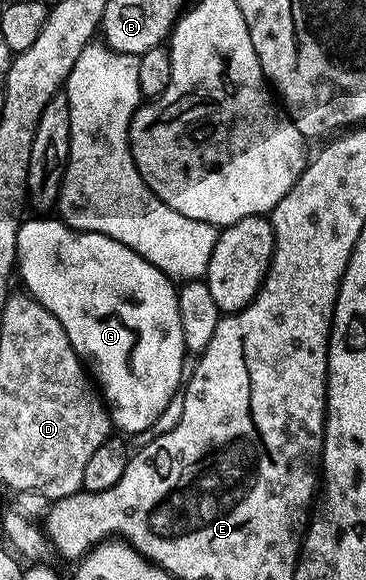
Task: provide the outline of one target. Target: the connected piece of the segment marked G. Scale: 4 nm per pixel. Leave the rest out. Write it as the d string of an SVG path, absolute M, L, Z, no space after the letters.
M55 220L36 221L33 225L28 225L28 223L21 224L18 231L18 243L16 244L18 277L24 280L25 286L23 285L23 288L28 296L33 297L46 311L50 311L50 315L54 315L54 319L58 319L58 323L62 323L62 327L66 331L66 339L70 339L75 353L85 362L92 361L93 370L91 369L91 372L94 374L94 377L94 372L96 372L97 378L95 377L95 380L98 382L98 385L98 380L100 380L101 386L99 385L99 388L102 390L103 400L110 403L110 420L113 426L124 435L146 431L146 427L150 427L150 423L154 423L154 419L158 419L158 415L162 415L162 411L166 411L166 403L170 403L172 394L181 388L181 378L184 377L182 367L186 360L186 350L183 343L182 323L178 321L179 295L177 286L174 284L173 278L167 277L162 270L154 267L154 263L142 259L142 255L130 251L130 247L126 247L122 243L118 243L101 233L81 233L68 228L63 220Z

